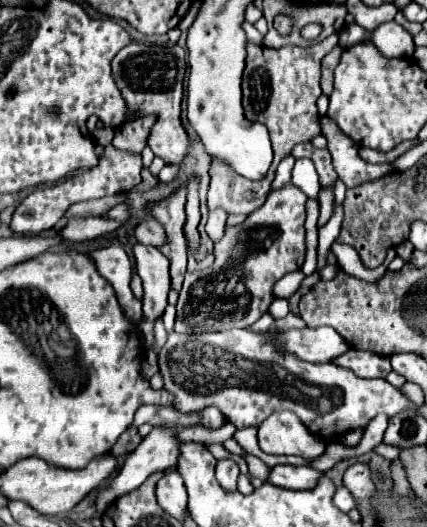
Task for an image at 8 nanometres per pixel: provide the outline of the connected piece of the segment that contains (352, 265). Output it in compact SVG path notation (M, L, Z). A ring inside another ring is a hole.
M334 242L334 244L332 244L332 252L334 252L336 258L338 258L338 266L340 266L346 274L350 274L350 276L354 276L354 278L360 278L360 280L364 280L364 282L378 282L378 280L386 274L388 264L390 264L390 262L394 260L394 256L396 256L396 250L390 248L384 264L378 266L378 268L374 268L374 270L370 270L370 268L366 268L366 266L360 262L358 252L356 252L354 248L350 248L348 244Z

